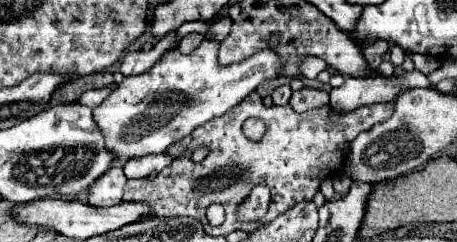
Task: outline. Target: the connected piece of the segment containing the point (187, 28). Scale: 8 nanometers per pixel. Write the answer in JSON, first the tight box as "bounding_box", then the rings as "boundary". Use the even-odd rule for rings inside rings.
{"bounding_box":[169,21,210,50],"boundary":[[[192,21],[186,22],[181,25],[177,30],[177,41],[176,43],[169,49],[174,50],[178,48],[180,41],[183,39],[184,36],[190,33],[200,33],[202,35],[206,35],[208,29],[210,27],[210,23],[205,21]]]}

